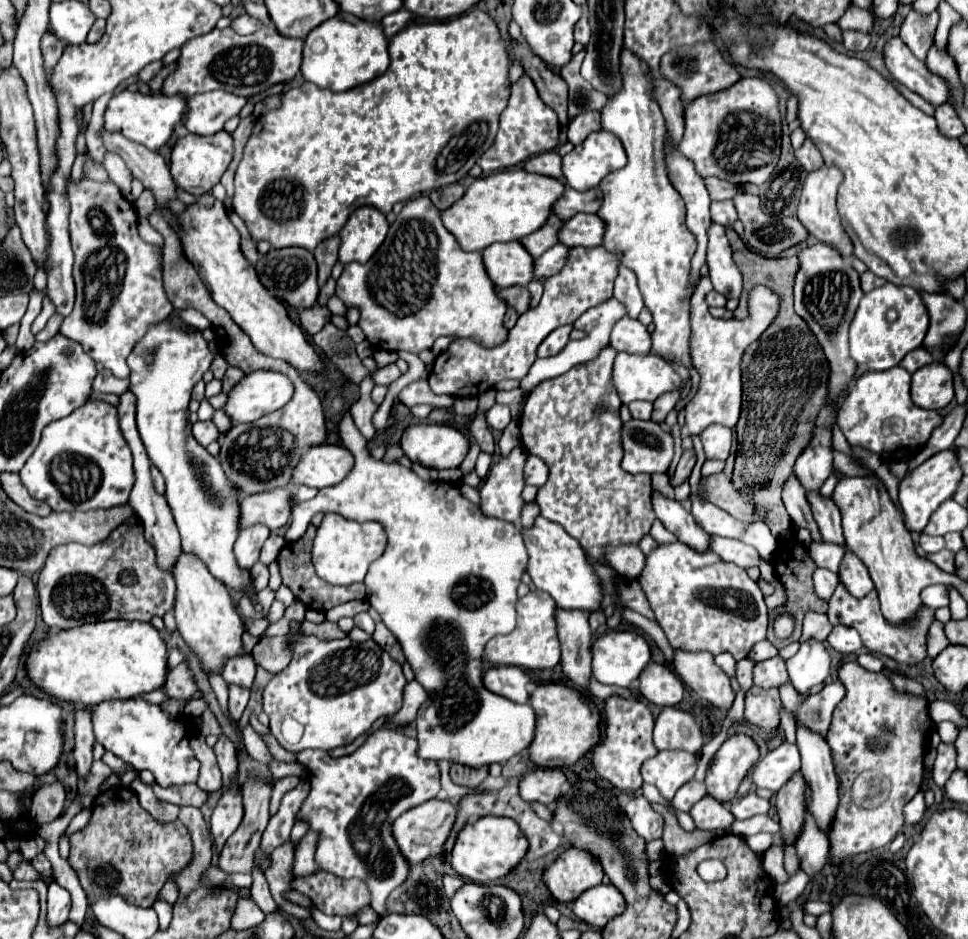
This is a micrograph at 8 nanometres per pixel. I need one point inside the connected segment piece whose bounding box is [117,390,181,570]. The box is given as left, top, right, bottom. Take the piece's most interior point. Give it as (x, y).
(160, 530)

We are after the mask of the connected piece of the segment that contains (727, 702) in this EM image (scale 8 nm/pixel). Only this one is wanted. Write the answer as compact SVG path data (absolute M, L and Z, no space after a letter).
M675 650L675 672L679 678L695 690L703 700L711 702L719 710L729 710L735 700L729 676L713 662L709 652L683 652Z

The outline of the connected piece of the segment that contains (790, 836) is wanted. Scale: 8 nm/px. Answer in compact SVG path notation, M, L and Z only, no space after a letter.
M801 772L793 774L793 778L789 778L789 782L777 792L775 806L779 812L781 834L785 836L787 844L793 844L795 834L805 820L805 780Z

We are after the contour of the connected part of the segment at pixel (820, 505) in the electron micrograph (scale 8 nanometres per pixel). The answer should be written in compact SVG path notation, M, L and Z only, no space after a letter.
M821 492L807 494L807 502L811 506L813 518L819 524L821 536L825 542L837 542L843 544L843 534L841 534L841 514L837 506L833 506L833 498L823 498Z

